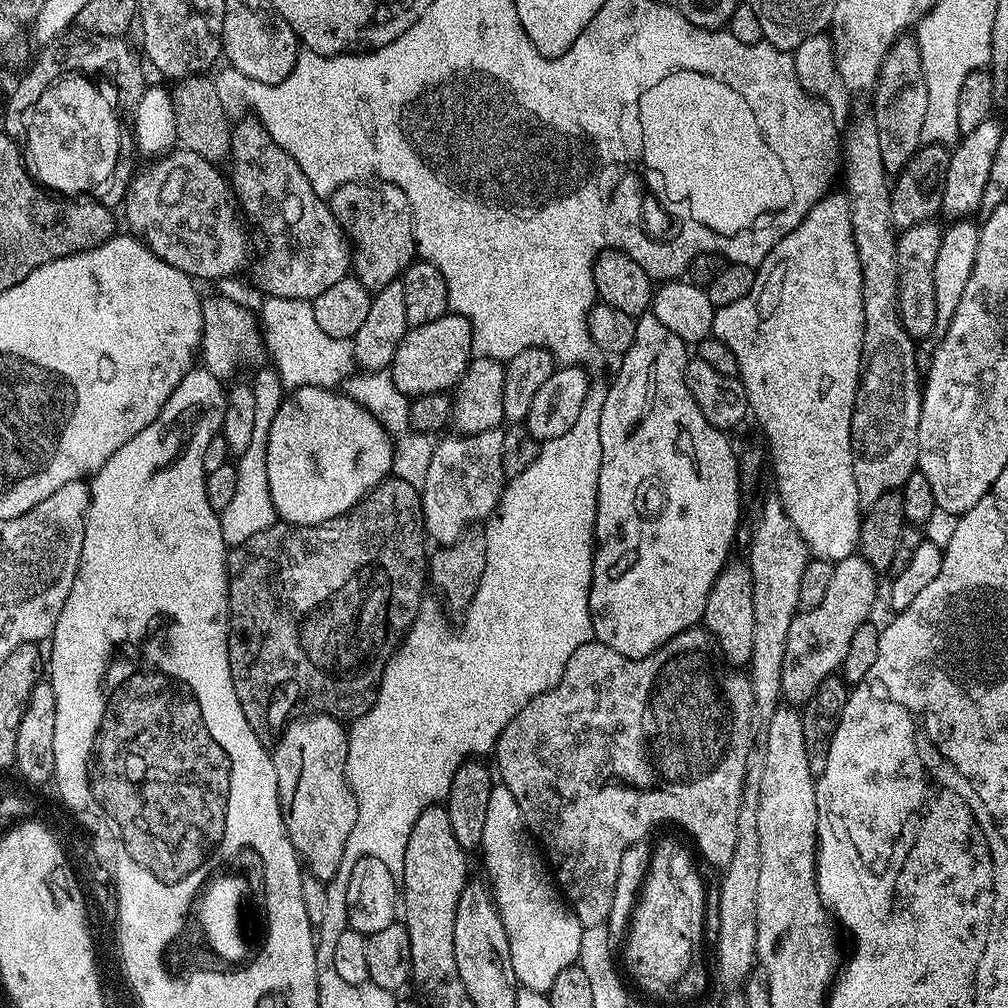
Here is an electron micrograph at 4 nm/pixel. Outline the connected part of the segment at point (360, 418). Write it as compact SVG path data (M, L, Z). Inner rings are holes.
M306 384L293 387L289 392L292 393L281 402L280 409L273 414L272 421L268 424L268 437L265 438L264 448L262 448L262 455L266 458L266 482L270 482L270 498L274 502L274 510L277 517L283 523L297 524L298 526L324 524L327 520L333 520L342 514L346 514L359 500L363 500L369 492L373 492L383 480L389 479L392 471L393 440L378 422L378 418L374 418L362 405L359 405L356 401L352 401L351 398L344 395L340 390L333 390L328 386Z

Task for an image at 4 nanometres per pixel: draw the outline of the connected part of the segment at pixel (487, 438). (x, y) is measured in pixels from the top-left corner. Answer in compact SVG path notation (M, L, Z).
M495 428L494 430L482 431L481 434L476 435L463 435L463 434L451 434L452 436L446 438L447 436L441 437L433 445L431 460L427 466L426 478L420 485L421 489L421 504L423 506L423 516L424 516L424 526L425 535L432 541L436 542L437 545L447 546L453 544L460 535L463 535L469 528L470 524L474 524L481 520L485 521L489 519L496 510L497 505L500 503L501 494L504 491L504 485L506 483L506 477L504 471L502 470L502 438L504 437L504 431L500 428Z

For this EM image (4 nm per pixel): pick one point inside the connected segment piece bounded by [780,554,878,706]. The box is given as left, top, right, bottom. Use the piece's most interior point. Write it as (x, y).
(816, 647)

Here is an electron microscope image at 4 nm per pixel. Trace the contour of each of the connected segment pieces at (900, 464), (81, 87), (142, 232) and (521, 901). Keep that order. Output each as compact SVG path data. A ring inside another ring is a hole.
M870 114L860 116L852 124L852 129L842 136L842 176L844 172L843 191L850 202L850 220L854 230L854 244L858 246L858 262L862 266L862 306L864 307L864 341L862 342L862 354L860 355L860 385L856 391L856 401L852 411L852 421L850 430L852 431L852 457L854 458L854 482L858 482L858 498L861 505L867 506L878 502L882 494L894 492L904 487L906 478L918 470L918 422L920 421L920 397L922 395L922 364L916 361L917 341L904 328L904 323L900 321L900 306L898 297L898 254L896 253L897 229L892 227L890 218L890 198L892 190L890 187L890 174L882 166L882 149L878 147L878 126L876 119Z
M72 74L70 78L53 81L46 93L38 98L34 110L28 113L27 138L24 141L25 164L33 179L49 191L64 196L97 191L106 181L113 179L122 146L119 115L115 105L102 90L101 93L80 75Z
M179 146L145 164L148 165L129 182L128 193L122 196L127 231L141 240L155 256L162 258L162 262L174 266L174 270L182 270L182 274L191 276L193 281L224 280L242 271L248 260L246 224L225 173L223 176L217 165Z
M499 782L493 783L490 790L490 802L486 806L486 822L482 826L479 851L484 852L484 868L492 875L492 897L496 900L496 908L500 912L502 926L510 942L510 962L514 966L517 985L521 989L529 988L546 994L550 986L554 986L554 978L558 978L558 974L562 974L566 966L579 961L584 927L572 913L571 907L558 895L557 885L533 837L524 827L522 810L518 810L518 801L515 800L514 794L510 794L510 790L506 790L506 786Z

